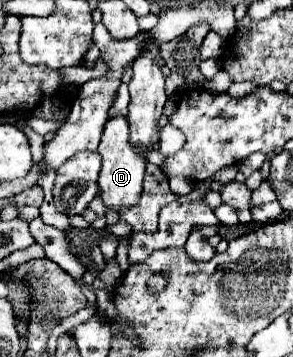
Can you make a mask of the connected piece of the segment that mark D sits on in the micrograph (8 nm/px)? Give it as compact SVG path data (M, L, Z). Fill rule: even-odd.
M111 116L107 120L97 152L103 156L103 166L99 172L99 196L103 198L103 204L113 206L115 210L123 206L133 206L141 196L147 160L141 148L129 142L129 122L125 116Z

